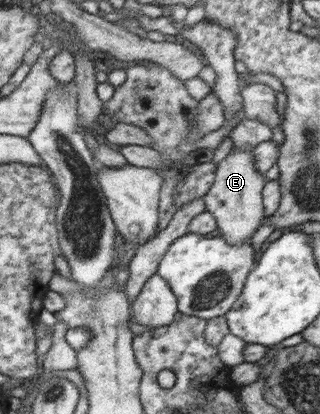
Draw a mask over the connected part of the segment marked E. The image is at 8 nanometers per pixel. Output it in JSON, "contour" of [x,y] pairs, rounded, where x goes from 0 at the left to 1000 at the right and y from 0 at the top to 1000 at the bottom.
{"contour":[[[734,357],[675,399],[672,428],[663,449],[628,478],[634,500],[675,536],[675,558],[716,592],[784,587],[784,568],[809,548],[828,510],[816,500],[816,452],[822,428],[803,415],[794,399],[788,360]]]}

